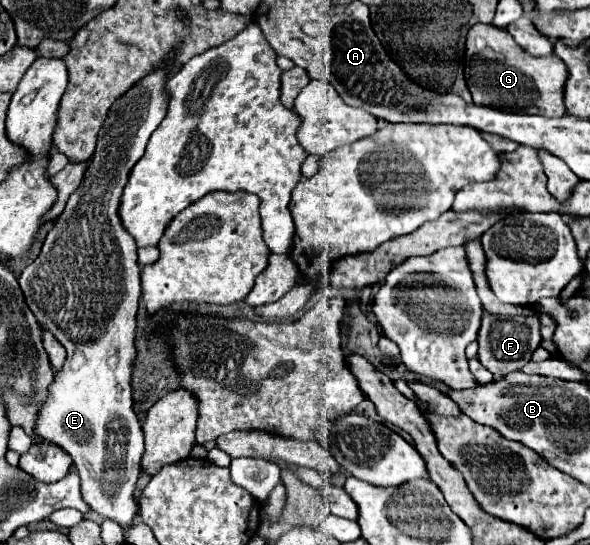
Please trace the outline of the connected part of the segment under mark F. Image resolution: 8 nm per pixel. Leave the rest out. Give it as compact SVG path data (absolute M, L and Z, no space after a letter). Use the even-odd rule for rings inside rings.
M484 314L482 326L478 332L478 360L494 374L506 376L514 370L520 370L524 364L530 362L532 352L540 346L540 322L538 316L516 316L516 318L500 318Z

